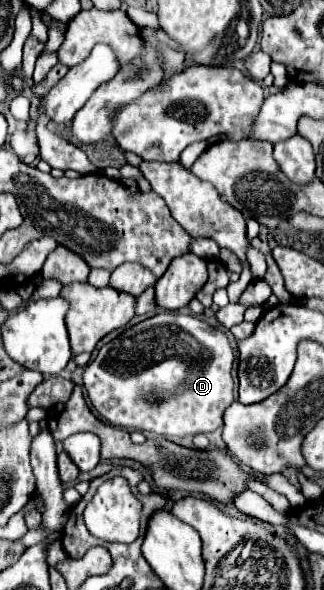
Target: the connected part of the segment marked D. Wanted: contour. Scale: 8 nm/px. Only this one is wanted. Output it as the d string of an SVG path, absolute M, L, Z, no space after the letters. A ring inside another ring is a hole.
M161 312L131 326L109 344L105 344L99 350L97 358L87 364L83 372L83 382L95 410L113 426L121 426L128 431L155 432L167 438L185 438L207 434L223 426L223 412L233 402L231 364L233 350L221 330L213 330L207 322L195 316ZM151 390L165 394L165 402L159 406L149 406L145 394L149 394Z

